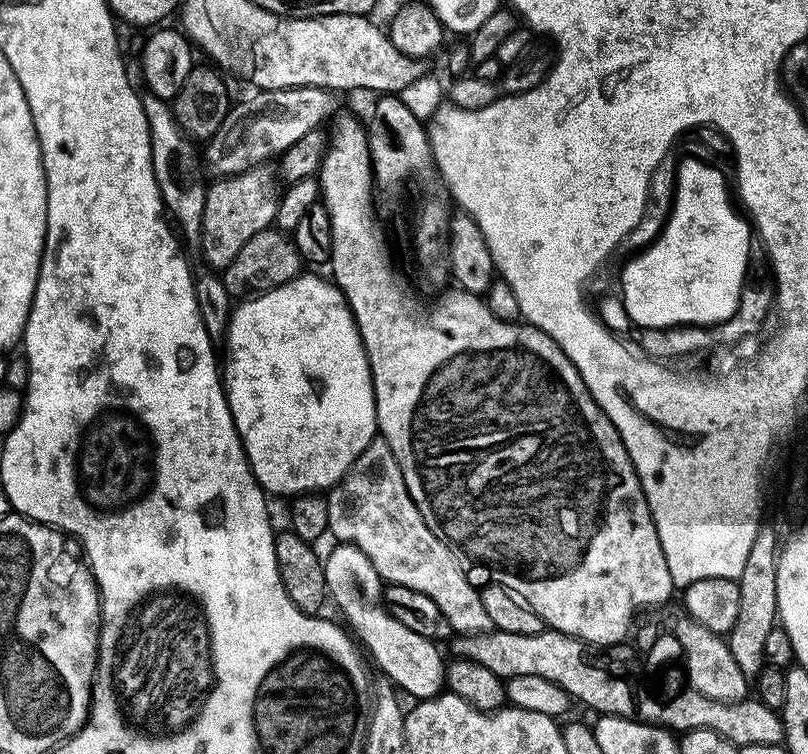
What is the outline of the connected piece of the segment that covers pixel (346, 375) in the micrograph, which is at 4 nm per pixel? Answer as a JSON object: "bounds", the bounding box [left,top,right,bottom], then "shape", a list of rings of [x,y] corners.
{"bounds":[222,274,377,497],"shape":[[[298,274],[290,282],[278,286],[269,292],[261,292],[235,305],[232,319],[228,321],[228,361],[222,364],[222,383],[228,397],[230,414],[236,423],[240,441],[244,443],[244,453],[248,456],[248,465],[252,467],[254,478],[260,483],[265,493],[276,496],[295,497],[297,494],[312,494],[317,490],[331,489],[348,473],[348,467],[359,458],[362,450],[372,440],[377,439],[376,395],[372,385],[372,371],[368,365],[368,355],[360,337],[360,331],[352,317],[352,307],[346,297],[340,293],[331,279],[323,280],[320,276]]]}

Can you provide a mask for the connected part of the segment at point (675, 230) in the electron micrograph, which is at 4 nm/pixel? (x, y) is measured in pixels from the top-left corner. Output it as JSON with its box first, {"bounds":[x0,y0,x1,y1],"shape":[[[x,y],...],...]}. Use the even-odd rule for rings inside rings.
{"bounds":[624,176,748,328],"shape":[[[680,176],[680,184],[692,184],[692,192],[679,192],[676,195],[676,216],[668,223],[664,232],[664,240],[648,252],[648,256],[640,256],[632,268],[628,268],[628,276],[624,276],[624,292],[628,292],[628,312],[649,328],[652,324],[676,324],[676,320],[724,320],[732,308],[736,308],[736,300],[732,296],[734,290],[740,289],[740,272],[744,272],[744,252],[748,252],[748,228],[728,212],[728,203],[724,200],[724,184],[720,184],[720,176]],[[668,284],[680,284],[680,293],[676,296],[676,305],[668,304]]]}

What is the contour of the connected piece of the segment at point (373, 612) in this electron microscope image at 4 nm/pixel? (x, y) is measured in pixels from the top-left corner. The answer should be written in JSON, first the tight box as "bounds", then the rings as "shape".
{"bounds":[322,543,446,698],"shape":[[[337,543],[335,547],[336,549],[322,560],[324,586],[331,603],[333,600],[344,611],[349,624],[347,627],[354,633],[355,639],[368,647],[369,654],[384,671],[381,673],[391,680],[401,693],[409,692],[412,698],[440,695],[445,687],[446,664],[445,661],[440,661],[440,652],[435,648],[437,645],[422,634],[414,634],[414,630],[406,630],[402,622],[395,620],[386,611],[382,603],[381,578],[370,560],[362,554],[362,550],[352,544]]]}

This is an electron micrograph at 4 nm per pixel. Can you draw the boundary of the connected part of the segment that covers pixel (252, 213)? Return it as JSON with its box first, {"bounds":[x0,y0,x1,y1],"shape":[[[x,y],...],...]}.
{"bounds":[198,166,278,269],"shape":[[[253,166],[237,176],[213,179],[213,184],[207,185],[198,247],[204,251],[204,260],[212,267],[209,269],[228,268],[230,262],[234,262],[234,254],[238,254],[238,250],[242,250],[254,234],[275,221],[278,190],[276,192],[272,176],[266,169],[264,166]]]}

